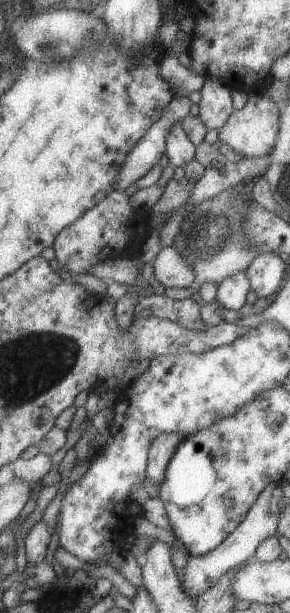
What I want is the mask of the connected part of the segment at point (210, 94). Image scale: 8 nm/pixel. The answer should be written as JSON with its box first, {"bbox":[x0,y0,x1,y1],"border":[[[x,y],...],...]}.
{"bbox":[199,79,233,130],"border":[[[206,79],[201,89],[199,117],[209,129],[218,130],[224,126],[228,117],[233,113],[231,90],[221,80]]]}

